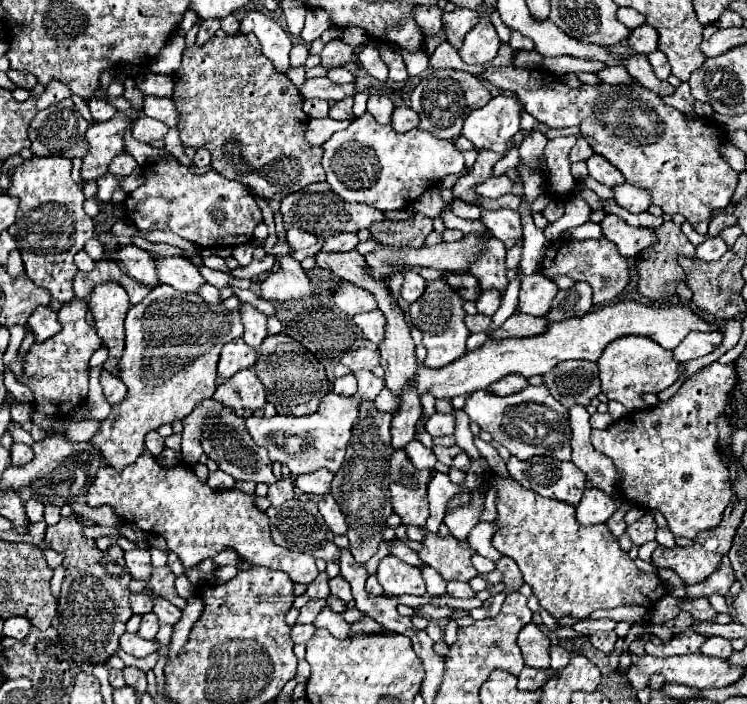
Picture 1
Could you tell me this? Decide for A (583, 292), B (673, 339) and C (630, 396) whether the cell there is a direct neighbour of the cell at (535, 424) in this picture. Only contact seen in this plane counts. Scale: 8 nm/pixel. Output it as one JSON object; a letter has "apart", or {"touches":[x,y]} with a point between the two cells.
{"A":"apart","B":{"touches":[479,390]},"C":"apart"}

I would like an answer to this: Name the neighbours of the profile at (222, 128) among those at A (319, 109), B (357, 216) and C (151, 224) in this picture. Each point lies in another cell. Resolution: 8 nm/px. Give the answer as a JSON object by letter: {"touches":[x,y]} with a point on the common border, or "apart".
{"A":{"touches":[304,111]},"B":{"touches":[302,189]},"C":{"touches":[229,179]}}

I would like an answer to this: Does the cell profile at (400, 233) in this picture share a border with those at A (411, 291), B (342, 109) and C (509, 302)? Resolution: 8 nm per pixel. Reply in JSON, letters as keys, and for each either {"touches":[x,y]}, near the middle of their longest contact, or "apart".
{"A":"apart","B":"apart","C":"apart"}

